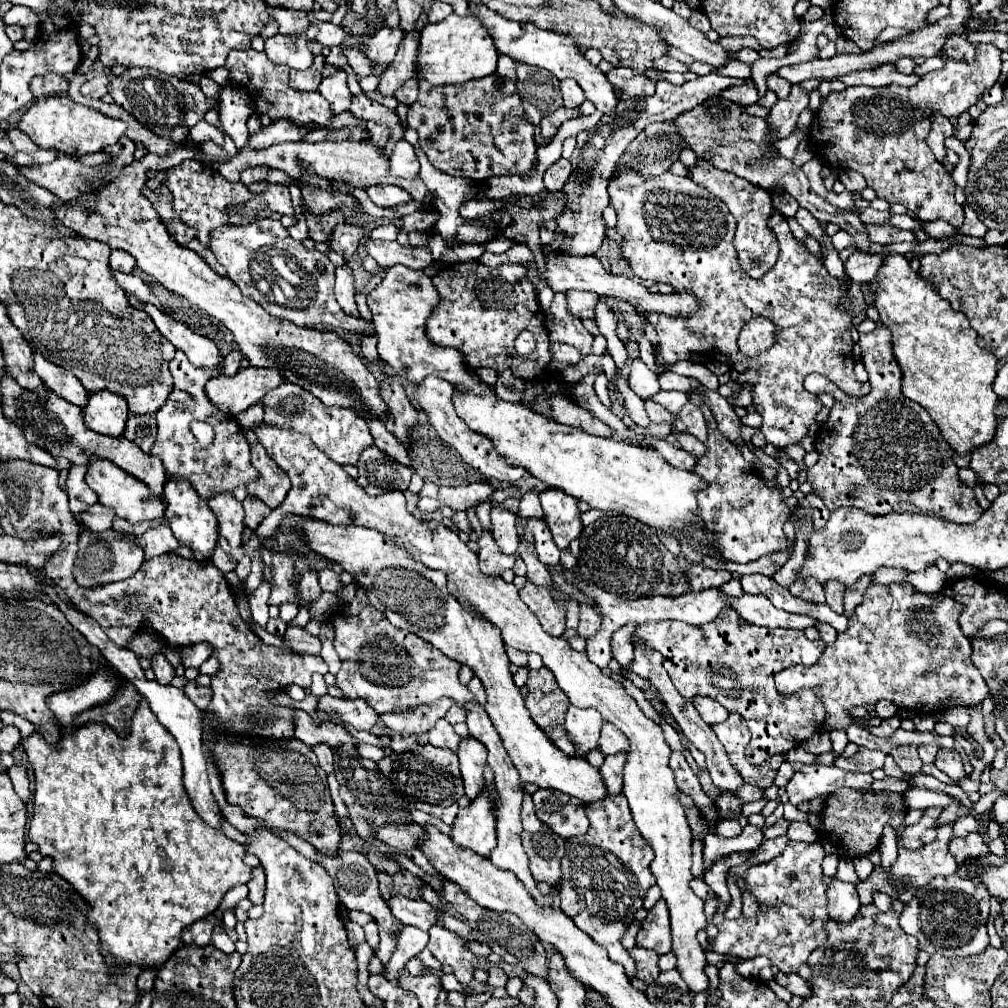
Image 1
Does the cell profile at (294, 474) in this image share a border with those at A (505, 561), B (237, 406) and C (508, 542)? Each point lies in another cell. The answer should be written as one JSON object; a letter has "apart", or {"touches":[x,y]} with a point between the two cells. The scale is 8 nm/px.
{"A":{"touches":[484,571]},"B":"apart","C":"apart"}

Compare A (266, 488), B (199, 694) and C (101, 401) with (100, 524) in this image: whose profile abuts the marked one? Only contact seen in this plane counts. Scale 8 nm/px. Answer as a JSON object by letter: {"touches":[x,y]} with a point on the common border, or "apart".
{"A":"apart","B":"apart","C":"apart"}

